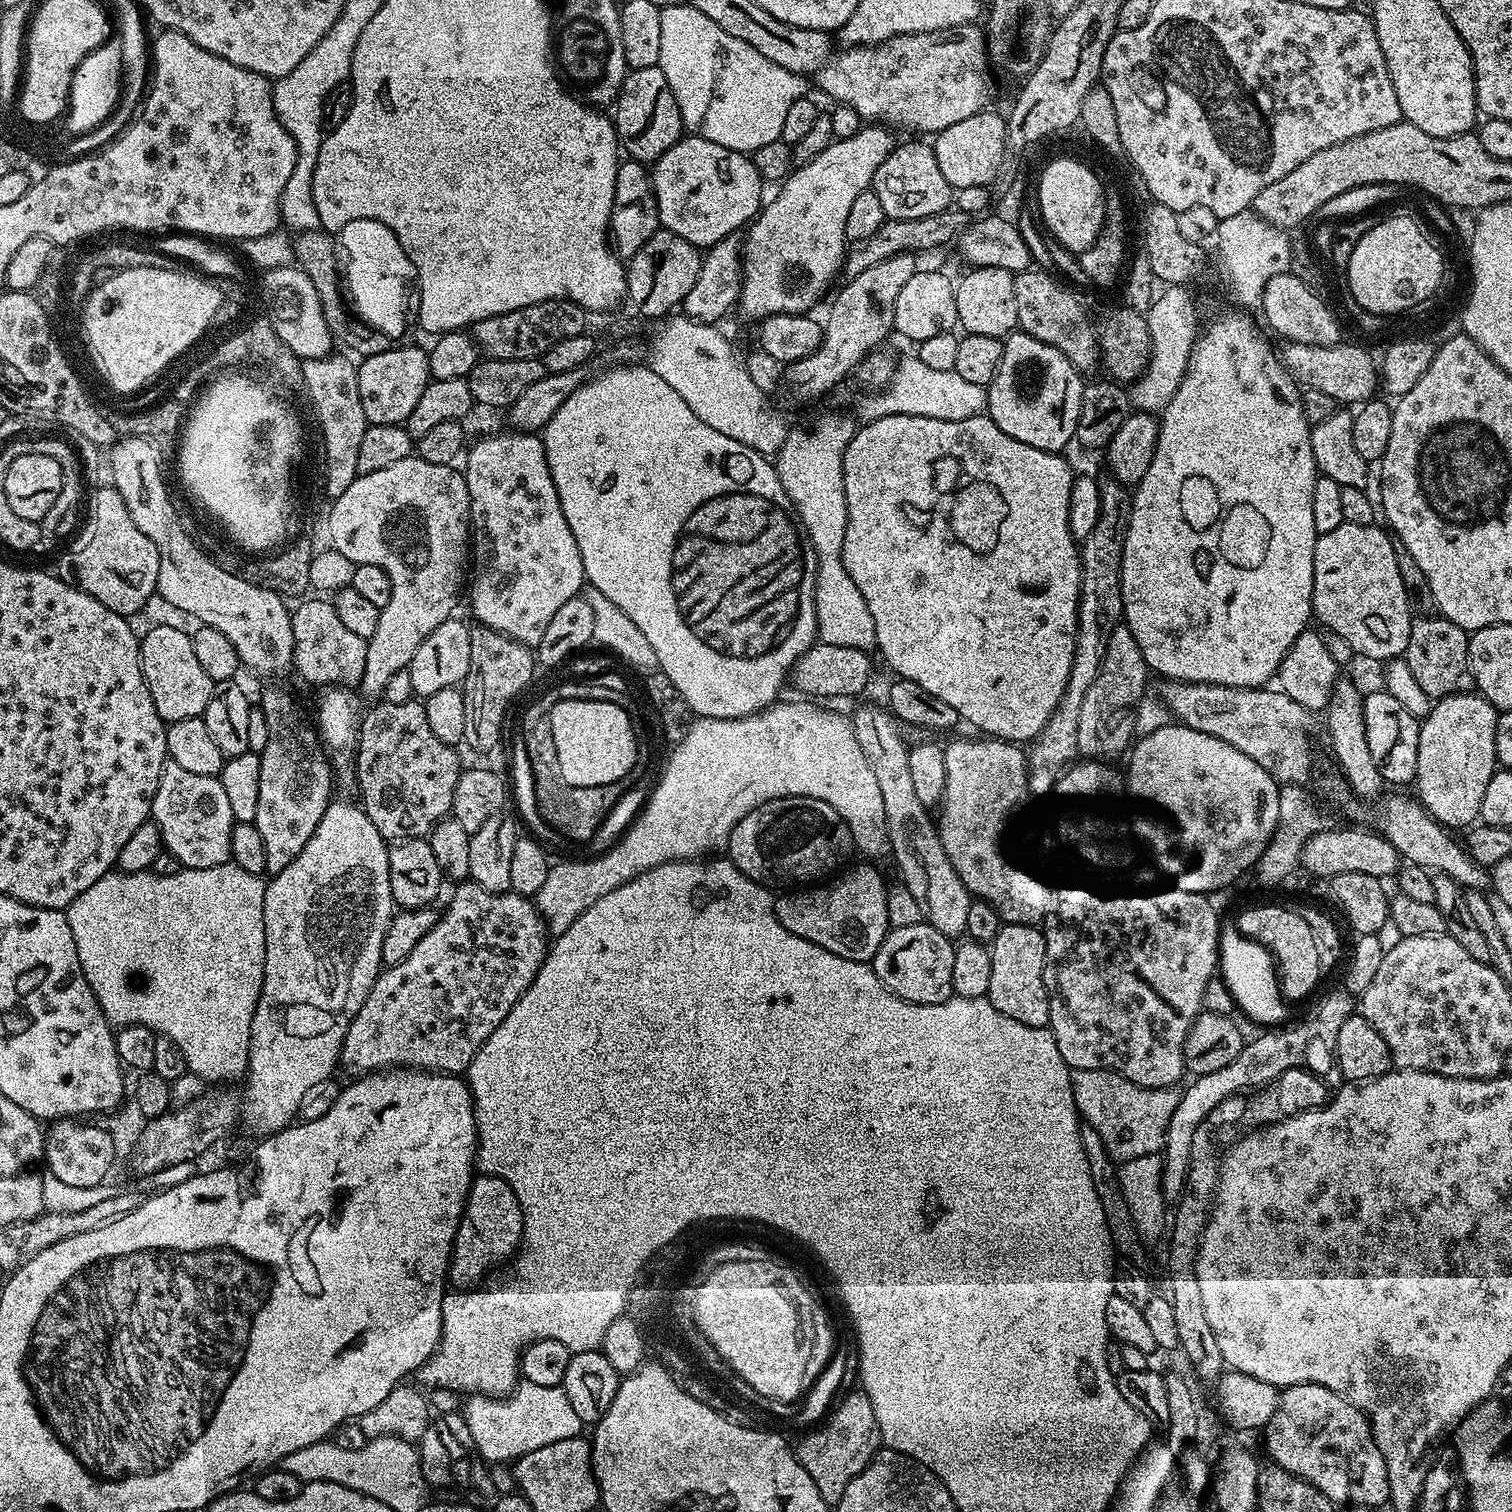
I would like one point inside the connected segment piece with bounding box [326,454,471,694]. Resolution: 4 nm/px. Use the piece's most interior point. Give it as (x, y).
(412, 518)

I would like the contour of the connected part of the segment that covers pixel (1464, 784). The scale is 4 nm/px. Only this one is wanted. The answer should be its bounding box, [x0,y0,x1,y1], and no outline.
[1414,691,1498,829]

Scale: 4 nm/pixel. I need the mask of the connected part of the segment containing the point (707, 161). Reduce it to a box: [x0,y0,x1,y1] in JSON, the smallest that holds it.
[650,134,762,250]

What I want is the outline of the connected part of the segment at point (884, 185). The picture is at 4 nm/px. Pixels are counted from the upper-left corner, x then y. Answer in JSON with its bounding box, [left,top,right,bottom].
[871,138,954,220]

